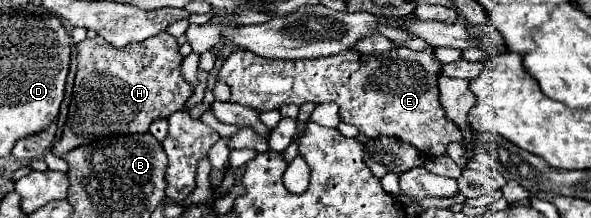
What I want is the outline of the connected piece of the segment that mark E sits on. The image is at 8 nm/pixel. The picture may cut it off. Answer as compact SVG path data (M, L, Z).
M395 46L383 54L369 54L369 60L355 50L315 60L267 60L237 50L223 62L217 78L229 86L229 102L255 108L257 112L277 110L285 104L335 102L341 122L357 126L369 138L395 136L413 144L429 158L443 156L447 146L457 142L465 148L465 158L471 160L471 146L465 142L463 132L445 118L439 104L439 74L441 62L435 58L431 46L419 52Z

